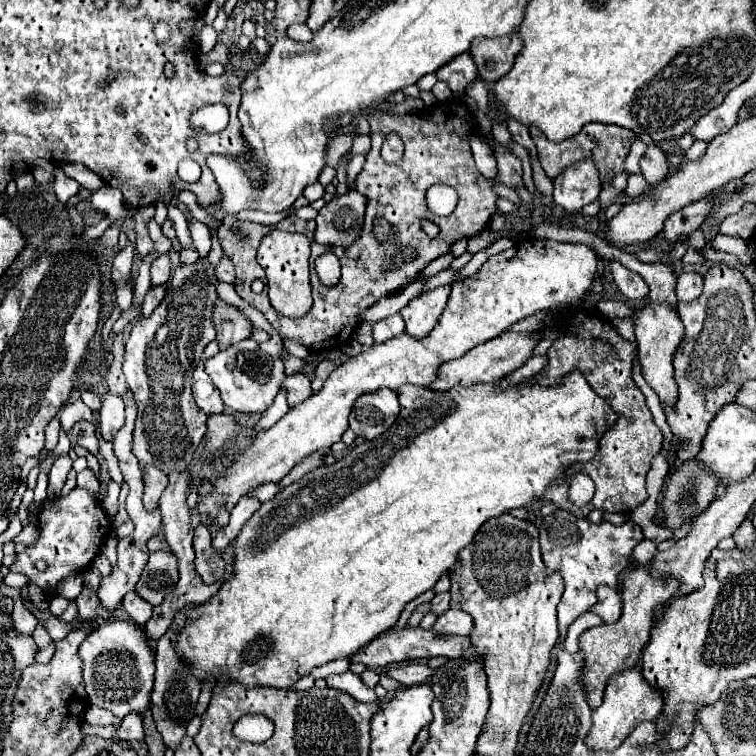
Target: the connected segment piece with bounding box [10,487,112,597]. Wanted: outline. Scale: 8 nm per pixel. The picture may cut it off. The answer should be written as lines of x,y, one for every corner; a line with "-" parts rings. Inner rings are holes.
84,487
72,489
66,497
48,499
48,505
40,511
38,521
40,537
36,545
28,547
24,553
16,553
16,559
10,565
10,573
26,575
30,585
36,585
42,593
48,593
50,597
56,593
58,583
68,577
68,573
84,571
94,561
94,557
100,553
102,541
110,535
112,527
108,515
102,511
96,497
-
38,559
44,559
48,563
48,569
44,573
34,567

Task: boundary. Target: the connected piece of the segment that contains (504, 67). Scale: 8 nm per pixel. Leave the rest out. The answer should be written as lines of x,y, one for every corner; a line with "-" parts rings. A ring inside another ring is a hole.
518,31
502,37
482,37
470,47
470,55
476,61
482,81
502,79
514,65
518,51
522,49
522,37

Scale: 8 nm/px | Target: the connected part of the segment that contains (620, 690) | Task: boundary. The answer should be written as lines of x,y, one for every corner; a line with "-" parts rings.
624,669
610,677
604,693
604,703
592,711
592,729
588,733
586,745
590,745
590,749
596,751
598,749
612,751
622,743
622,739
628,737
628,733
634,729
636,723
652,721
662,713
662,709
664,709
664,695
660,693
660,689
652,687
638,669

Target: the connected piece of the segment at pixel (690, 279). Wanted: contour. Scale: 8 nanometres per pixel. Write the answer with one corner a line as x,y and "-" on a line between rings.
682,273
678,277
678,285
676,285
676,297
678,301
694,301
704,287
704,277
700,273

